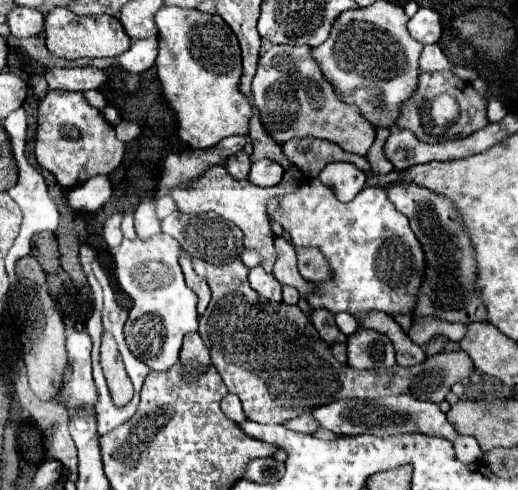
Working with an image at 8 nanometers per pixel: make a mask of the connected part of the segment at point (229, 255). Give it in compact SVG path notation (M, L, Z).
M174 212L162 220L162 232L174 236L192 258L198 258L210 264L226 264L226 262L236 260L244 246L242 230L214 212L206 212L206 214Z

